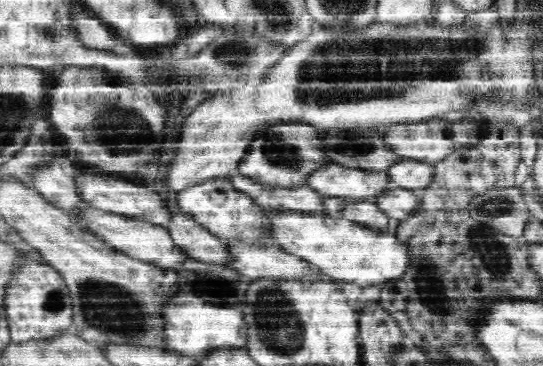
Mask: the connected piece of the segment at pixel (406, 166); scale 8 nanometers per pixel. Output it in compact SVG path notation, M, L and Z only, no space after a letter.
M405 159L393 166L388 174L393 180L393 188L429 188L437 179L436 166L421 160Z

